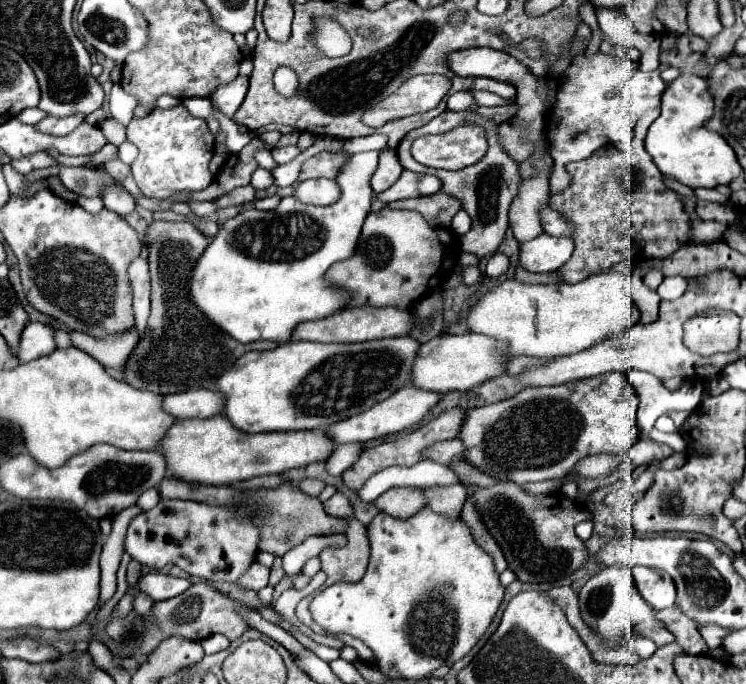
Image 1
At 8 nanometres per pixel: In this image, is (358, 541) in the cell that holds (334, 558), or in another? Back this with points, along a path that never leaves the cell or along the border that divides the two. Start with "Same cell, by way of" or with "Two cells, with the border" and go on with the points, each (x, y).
Same cell, by way of (338, 565)

